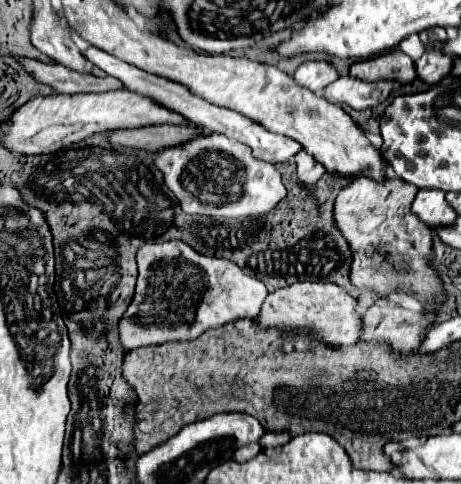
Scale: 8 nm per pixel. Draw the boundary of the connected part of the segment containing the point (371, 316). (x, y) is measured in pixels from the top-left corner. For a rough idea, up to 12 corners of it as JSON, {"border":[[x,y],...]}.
{"border":[[397,304],[361,314],[363,342],[387,342],[409,354],[421,344],[421,318]]}

